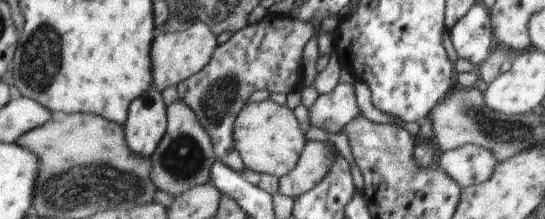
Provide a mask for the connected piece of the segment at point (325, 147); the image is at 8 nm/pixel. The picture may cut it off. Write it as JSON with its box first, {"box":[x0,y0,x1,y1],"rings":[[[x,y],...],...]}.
{"box":[278,140,339,199],"rings":[[[307,140],[297,165],[287,175],[278,178],[278,192],[295,199],[311,191],[329,173],[337,153],[339,151],[332,143]]]}

